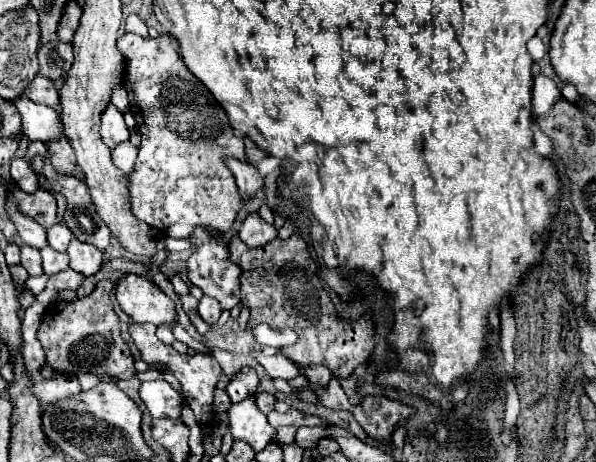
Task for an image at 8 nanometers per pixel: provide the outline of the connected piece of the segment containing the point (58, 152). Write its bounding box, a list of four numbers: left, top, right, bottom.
[48,137,76,175]

